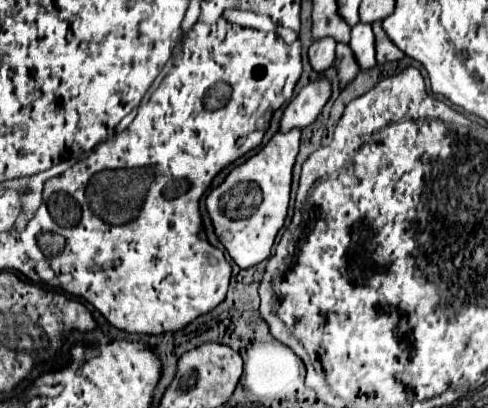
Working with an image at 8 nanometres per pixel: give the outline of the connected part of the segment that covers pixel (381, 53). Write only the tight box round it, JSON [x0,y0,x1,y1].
[373,22,405,64]

